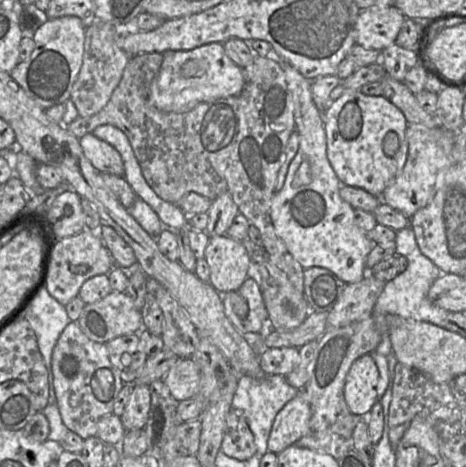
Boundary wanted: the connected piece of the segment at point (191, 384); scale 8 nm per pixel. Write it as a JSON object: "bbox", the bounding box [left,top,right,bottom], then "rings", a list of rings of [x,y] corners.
{"bbox":[163,359,200,402],"rings":[[[179,359],[163,381],[171,396],[178,402],[198,396],[200,372],[191,359]]]}

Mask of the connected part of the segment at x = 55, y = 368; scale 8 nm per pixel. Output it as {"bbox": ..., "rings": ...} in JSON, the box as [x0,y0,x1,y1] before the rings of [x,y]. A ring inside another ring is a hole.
{"bbox":[51,321,125,440],"rings":[[[71,321],[53,349],[51,366],[56,404],[64,425],[83,440],[96,437],[99,420],[113,414],[115,400],[125,385],[109,359],[106,343],[90,340],[77,322]]]}

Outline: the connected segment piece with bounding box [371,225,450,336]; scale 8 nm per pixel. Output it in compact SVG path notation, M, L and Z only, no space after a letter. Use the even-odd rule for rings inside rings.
M410 225L396 232L395 255L406 257L408 266L405 271L398 274L393 280L386 282L371 315L376 328L382 336L388 336L387 314L429 322L443 327L443 320L450 312L434 305L427 296L431 285L442 272L421 252L413 228Z

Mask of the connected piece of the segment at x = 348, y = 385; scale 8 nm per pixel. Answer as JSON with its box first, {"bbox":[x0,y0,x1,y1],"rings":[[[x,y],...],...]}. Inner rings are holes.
{"bbox":[344,354,379,417],"rings":[[[370,354],[356,359],[346,376],[344,399],[350,412],[367,417],[378,401],[379,370]]]}

